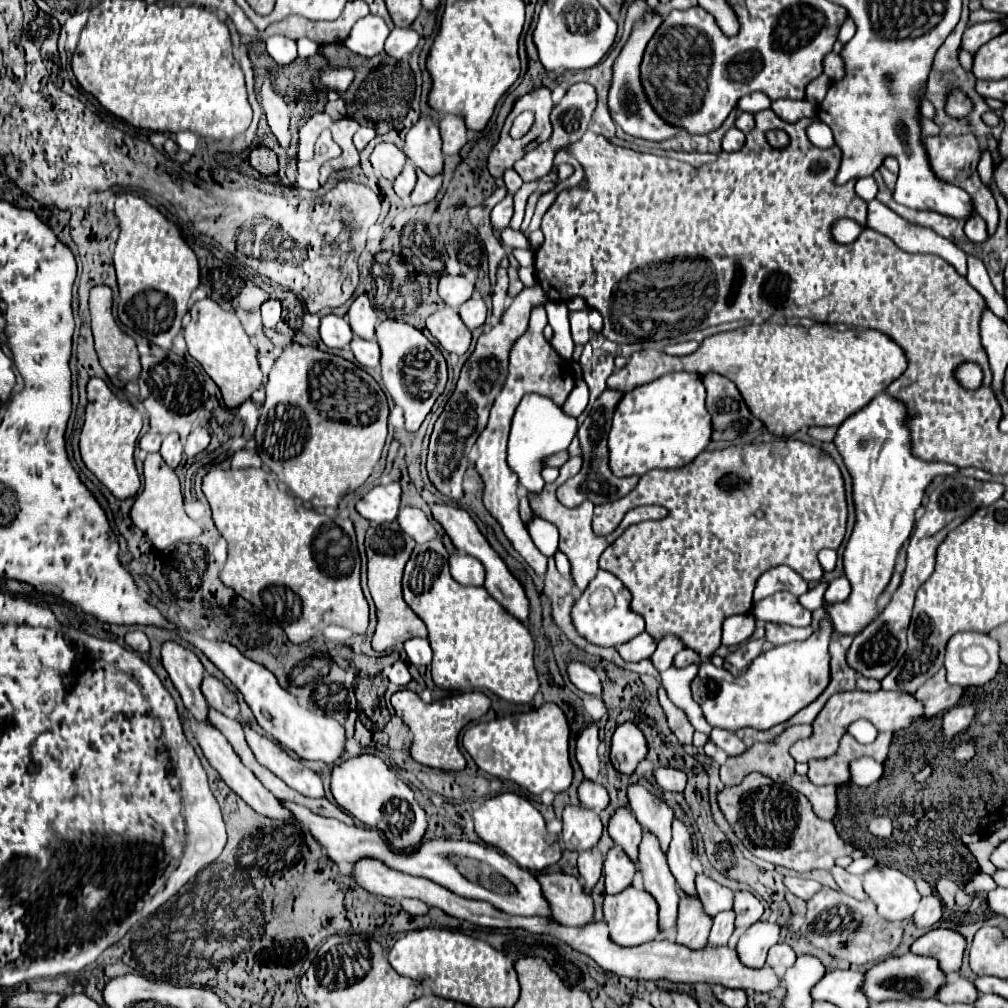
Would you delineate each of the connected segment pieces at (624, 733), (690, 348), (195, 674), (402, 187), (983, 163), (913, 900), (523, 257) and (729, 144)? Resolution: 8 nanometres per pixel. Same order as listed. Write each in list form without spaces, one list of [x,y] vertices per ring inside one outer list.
[[[621,724],[611,740],[611,762],[623,774],[633,774],[635,766],[647,756],[647,740],[633,724]]]
[[[681,342],[681,344],[673,344],[673,346],[667,346],[663,348],[665,354],[673,354],[673,356],[685,356],[685,354],[691,354],[699,348],[697,342]]]
[[[165,642],[161,646],[163,666],[169,672],[177,692],[183,698],[185,708],[191,712],[195,720],[207,718],[207,702],[203,700],[203,694],[199,690],[199,684],[205,676],[201,660],[195,656],[193,650],[177,644],[177,642]]]
[[[405,164],[405,168],[403,168],[403,172],[395,178],[395,182],[393,182],[393,188],[395,188],[395,192],[397,192],[397,196],[401,196],[401,199],[405,206],[411,206],[411,201],[409,200],[411,190],[415,187],[417,182],[417,175],[415,172],[415,168],[411,166],[411,164]]]
[[[987,148],[981,150],[981,160],[979,160],[979,176],[985,184],[989,184],[989,180],[993,178],[993,160],[991,160],[991,152]]]
[[[873,868],[863,874],[863,890],[875,902],[877,912],[895,922],[911,920],[921,894],[913,880],[893,868]]]
[[[514,249],[512,253],[521,267],[529,267],[534,265],[535,254],[533,251]]]
[[[733,126],[733,128],[729,128],[729,132],[724,135],[721,148],[725,152],[735,152],[735,150],[739,150],[743,144],[745,144],[745,134]]]

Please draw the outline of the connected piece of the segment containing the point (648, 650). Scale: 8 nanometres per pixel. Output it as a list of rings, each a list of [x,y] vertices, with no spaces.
[[[641,632],[633,640],[629,640],[627,644],[621,644],[619,654],[627,662],[639,662],[639,660],[645,660],[645,658],[651,658],[655,648],[657,648],[655,638],[651,638],[651,634],[647,634],[647,632]]]

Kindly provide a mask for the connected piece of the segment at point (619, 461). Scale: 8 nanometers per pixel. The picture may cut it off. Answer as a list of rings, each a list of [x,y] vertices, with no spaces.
[[[671,372],[627,392],[615,408],[609,432],[609,468],[613,476],[643,476],[649,470],[673,470],[691,464],[711,442],[711,414],[705,408],[705,386],[699,374]]]

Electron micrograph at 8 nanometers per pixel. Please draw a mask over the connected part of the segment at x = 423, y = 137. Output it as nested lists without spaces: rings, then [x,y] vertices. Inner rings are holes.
[[[421,116],[419,122],[409,130],[405,138],[405,154],[413,166],[423,170],[427,176],[443,174],[441,136],[431,118]]]

